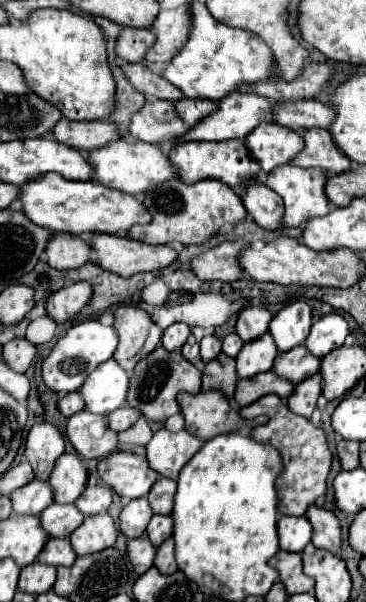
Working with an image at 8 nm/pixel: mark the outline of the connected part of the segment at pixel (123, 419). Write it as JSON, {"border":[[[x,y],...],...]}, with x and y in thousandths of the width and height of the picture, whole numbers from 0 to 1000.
{"border":[[[342,673],[331,679],[314,679],[309,686],[292,689],[292,699],[298,699],[298,709],[320,713],[320,716],[342,716],[352,709],[363,709],[385,693],[385,683],[374,683],[369,676],[358,673]]]}

